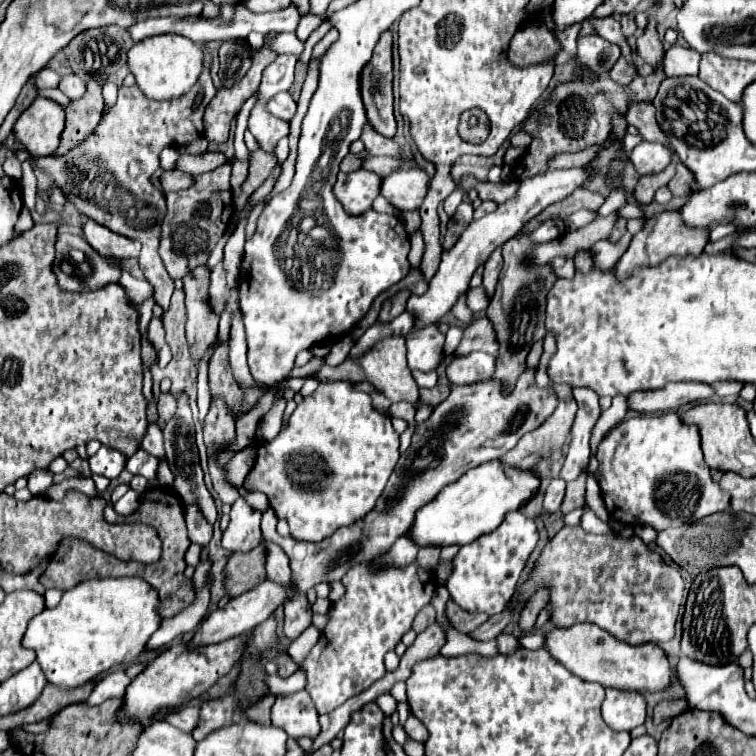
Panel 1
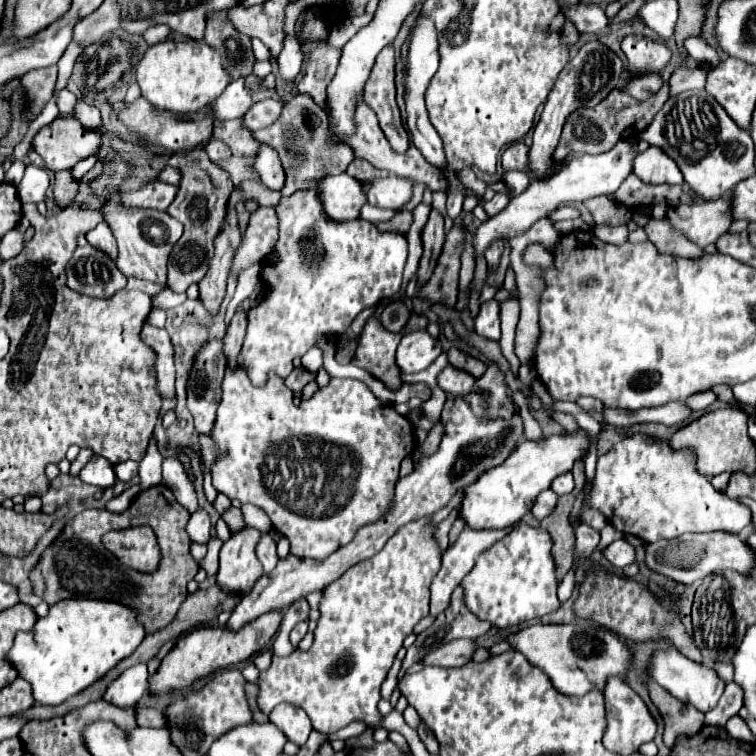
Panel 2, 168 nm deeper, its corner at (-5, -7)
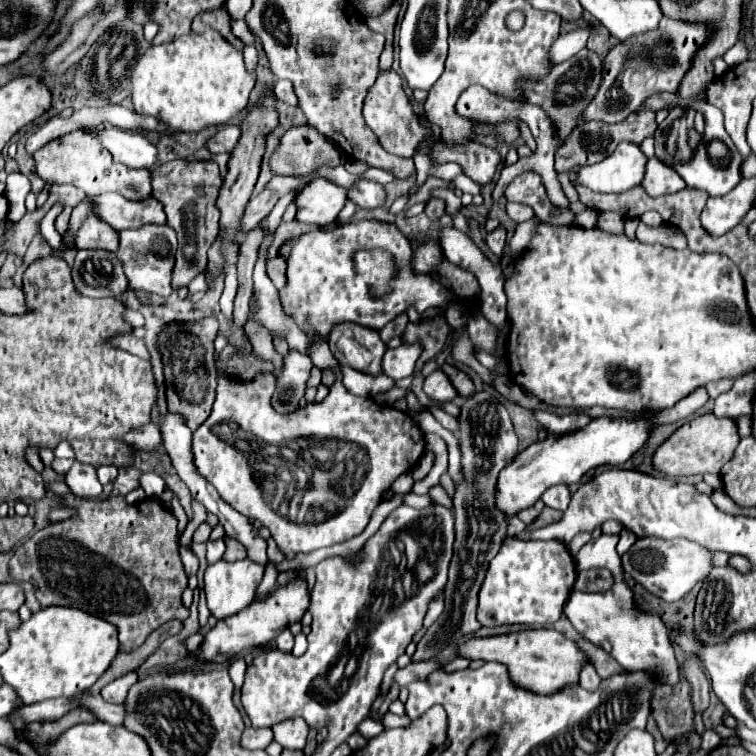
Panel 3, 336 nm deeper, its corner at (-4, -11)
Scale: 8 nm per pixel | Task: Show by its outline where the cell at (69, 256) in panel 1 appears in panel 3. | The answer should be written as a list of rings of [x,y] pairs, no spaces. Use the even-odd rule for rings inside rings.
[[[78,250],[72,266],[76,290],[84,296],[118,296],[128,288],[122,264],[106,250]]]

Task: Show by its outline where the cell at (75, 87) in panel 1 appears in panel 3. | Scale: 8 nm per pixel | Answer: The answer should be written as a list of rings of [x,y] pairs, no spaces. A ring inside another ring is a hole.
[[[104,128],[94,132],[114,156],[114,160],[130,168],[154,168],[156,166],[156,148],[138,132],[126,132],[120,128]]]

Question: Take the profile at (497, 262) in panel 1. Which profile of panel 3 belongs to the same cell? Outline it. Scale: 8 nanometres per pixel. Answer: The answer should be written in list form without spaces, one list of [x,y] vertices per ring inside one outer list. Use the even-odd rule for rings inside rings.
[[[498,226],[496,230],[492,230],[492,232],[486,236],[486,244],[488,244],[488,248],[490,248],[496,256],[502,256],[504,246],[506,246],[506,230],[504,230],[502,226]]]

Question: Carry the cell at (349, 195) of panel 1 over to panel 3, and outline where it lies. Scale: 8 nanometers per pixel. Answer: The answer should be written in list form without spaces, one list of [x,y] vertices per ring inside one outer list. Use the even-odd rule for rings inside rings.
[[[316,178],[310,184],[306,184],[298,194],[296,220],[326,226],[338,218],[346,202],[348,202],[346,188],[324,178]]]

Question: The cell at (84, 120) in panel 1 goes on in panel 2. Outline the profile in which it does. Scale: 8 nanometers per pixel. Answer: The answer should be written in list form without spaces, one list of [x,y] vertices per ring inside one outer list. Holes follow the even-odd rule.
[[[72,169],[62,170],[55,174],[53,193],[57,205],[63,208],[70,206],[77,192],[78,185],[72,178]]]

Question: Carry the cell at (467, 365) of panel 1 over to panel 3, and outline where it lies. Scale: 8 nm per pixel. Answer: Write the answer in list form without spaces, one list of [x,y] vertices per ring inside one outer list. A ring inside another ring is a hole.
[[[434,370],[426,380],[424,380],[424,392],[428,394],[428,398],[438,400],[438,402],[452,402],[458,392],[452,386],[452,382],[448,380],[448,376],[442,370]]]

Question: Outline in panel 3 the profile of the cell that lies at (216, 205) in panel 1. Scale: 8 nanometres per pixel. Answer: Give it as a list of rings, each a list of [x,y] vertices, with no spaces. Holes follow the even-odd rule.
[[[172,160],[152,170],[152,194],[162,200],[164,212],[168,216],[166,224],[178,234],[178,252],[172,272],[174,290],[188,286],[198,274],[206,270],[206,252],[218,234],[218,230],[208,230],[208,226],[218,226],[220,214],[214,204],[222,184],[224,178],[218,172],[218,164],[212,160]]]

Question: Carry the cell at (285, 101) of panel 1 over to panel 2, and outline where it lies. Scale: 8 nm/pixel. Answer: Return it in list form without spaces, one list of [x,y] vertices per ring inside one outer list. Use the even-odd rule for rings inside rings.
[[[275,100],[257,102],[257,104],[243,116],[243,128],[255,132],[255,130],[259,130],[259,128],[271,126],[271,124],[279,118],[281,108],[283,108],[283,104],[281,104],[281,102],[275,102]]]

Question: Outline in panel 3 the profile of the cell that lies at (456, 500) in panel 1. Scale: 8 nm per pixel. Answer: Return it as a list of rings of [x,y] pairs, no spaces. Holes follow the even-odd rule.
[[[594,418],[588,426],[576,432],[550,434],[544,440],[530,444],[506,468],[502,468],[494,490],[494,502],[506,518],[512,518],[540,500],[540,496],[554,484],[574,484],[590,468],[602,464],[624,464],[648,440],[648,430],[650,424],[644,420]]]

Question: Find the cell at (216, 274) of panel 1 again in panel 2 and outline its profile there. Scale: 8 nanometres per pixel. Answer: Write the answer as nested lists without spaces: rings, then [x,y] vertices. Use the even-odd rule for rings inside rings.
[[[261,206],[249,220],[249,226],[243,234],[243,244],[239,246],[235,258],[232,260],[231,274],[239,276],[243,268],[249,268],[263,256],[275,248],[275,240],[279,232],[279,218],[275,208]]]

